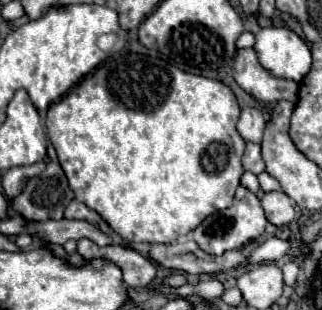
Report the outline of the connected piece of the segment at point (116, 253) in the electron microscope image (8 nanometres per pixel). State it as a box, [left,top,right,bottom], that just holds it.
[77,239,157,289]

